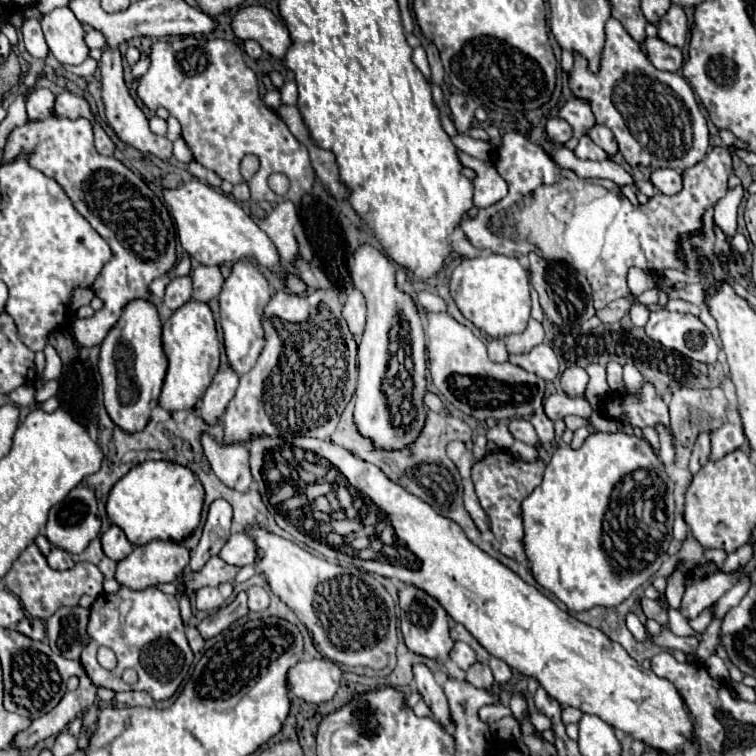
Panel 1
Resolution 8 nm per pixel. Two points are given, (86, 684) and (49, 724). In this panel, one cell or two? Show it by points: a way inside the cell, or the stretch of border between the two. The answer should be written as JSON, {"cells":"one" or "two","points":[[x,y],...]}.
{"cells":"one","points":[[66,706]]}

